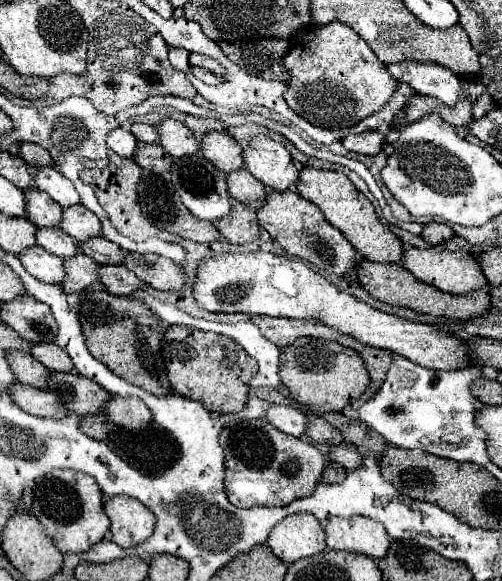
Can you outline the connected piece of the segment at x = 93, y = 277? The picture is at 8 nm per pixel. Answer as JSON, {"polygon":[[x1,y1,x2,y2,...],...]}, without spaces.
{"polygon":[[82,253,72,255,72,259,64,259,64,269,66,277,60,287,66,293,78,293,98,281,98,263]]}

